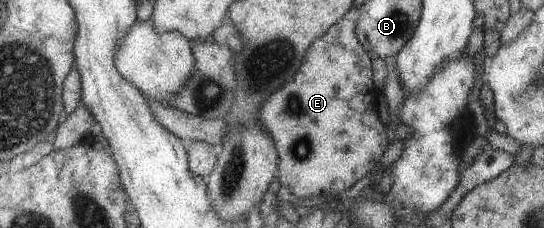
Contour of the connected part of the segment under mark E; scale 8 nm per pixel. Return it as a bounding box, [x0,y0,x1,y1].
[257,19,388,198]

